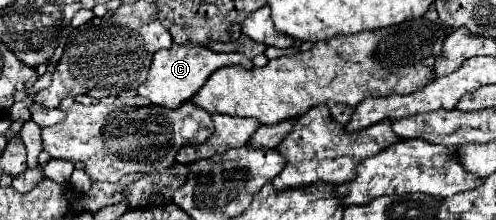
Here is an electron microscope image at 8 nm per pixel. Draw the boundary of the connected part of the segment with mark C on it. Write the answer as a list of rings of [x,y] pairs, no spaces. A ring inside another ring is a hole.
[[[172,45],[170,49],[160,49],[154,59],[152,65],[148,69],[148,77],[146,81],[138,87],[138,95],[148,97],[152,103],[168,107],[168,109],[176,109],[180,107],[184,101],[192,99],[196,95],[196,91],[204,85],[204,81],[222,67],[228,65],[242,65],[244,69],[252,69],[254,63],[240,55],[240,53],[216,53],[212,49],[202,49],[202,47],[188,47],[188,45]]]

